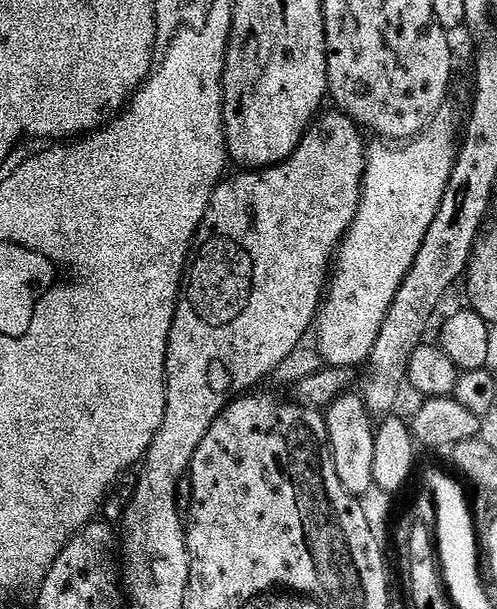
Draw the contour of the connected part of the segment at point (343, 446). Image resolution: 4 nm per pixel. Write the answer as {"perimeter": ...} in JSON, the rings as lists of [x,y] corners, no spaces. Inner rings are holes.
{"perimeter":[[[345,391],[328,406],[324,413],[324,422],[328,428],[328,447],[332,450],[334,467],[342,487],[353,497],[363,498],[363,493],[374,489],[374,428],[373,414],[364,406],[364,399],[356,391]]]}

